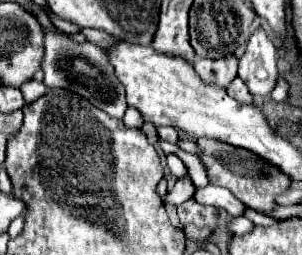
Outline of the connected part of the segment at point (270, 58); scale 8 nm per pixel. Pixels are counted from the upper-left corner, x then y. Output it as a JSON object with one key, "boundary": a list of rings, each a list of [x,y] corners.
{"boundary":[[[259,27],[247,43],[243,57],[239,59],[239,77],[247,83],[253,97],[267,99],[271,89],[277,83],[277,59],[275,59],[275,45],[267,37],[267,31]]]}

